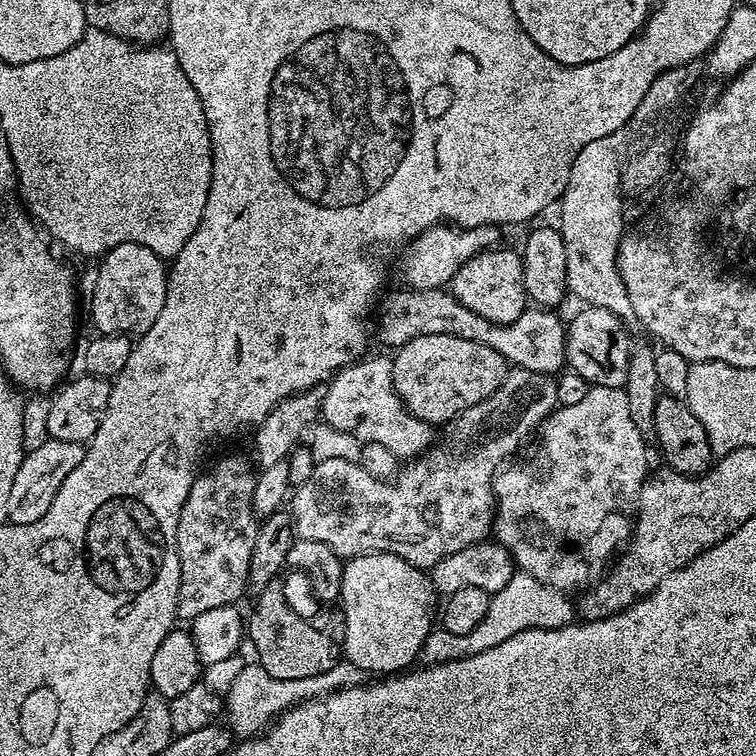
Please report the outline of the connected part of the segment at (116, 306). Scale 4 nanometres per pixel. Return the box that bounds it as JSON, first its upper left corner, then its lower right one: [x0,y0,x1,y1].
[92,242,168,337]

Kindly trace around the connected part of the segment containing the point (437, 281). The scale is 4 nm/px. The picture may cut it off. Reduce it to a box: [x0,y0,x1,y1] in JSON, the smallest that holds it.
[400,223,501,288]

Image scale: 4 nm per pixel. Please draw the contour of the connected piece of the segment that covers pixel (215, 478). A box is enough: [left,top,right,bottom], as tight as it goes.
[176,456,258,622]

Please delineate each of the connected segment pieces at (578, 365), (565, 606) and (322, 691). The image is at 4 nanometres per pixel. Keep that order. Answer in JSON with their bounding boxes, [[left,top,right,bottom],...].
[[564,307,634,388],[419,570,574,665],[226,662,366,738]]

